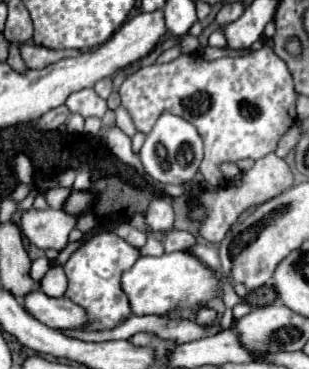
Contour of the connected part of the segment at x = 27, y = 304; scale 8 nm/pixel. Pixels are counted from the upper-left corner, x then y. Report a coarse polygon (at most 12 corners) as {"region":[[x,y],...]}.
{"region":[[29,291],[27,313],[51,329],[81,329],[83,309],[67,297]]}

